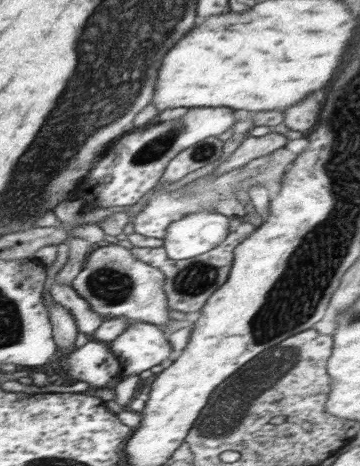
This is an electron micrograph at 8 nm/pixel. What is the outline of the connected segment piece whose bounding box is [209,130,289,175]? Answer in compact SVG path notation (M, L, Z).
M273 130L261 137L250 136L244 139L228 159L209 175L224 174L229 170L240 168L250 162L250 159L266 156L278 148L285 147L288 141L288 137L284 134L276 133Z

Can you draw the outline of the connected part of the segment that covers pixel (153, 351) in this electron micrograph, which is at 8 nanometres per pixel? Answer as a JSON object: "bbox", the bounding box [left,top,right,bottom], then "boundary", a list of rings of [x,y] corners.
{"bbox":[109,321,172,377],"boundary":[[[134,321],[111,341],[109,350],[118,356],[122,377],[127,377],[164,362],[172,352],[172,345],[160,326]]]}

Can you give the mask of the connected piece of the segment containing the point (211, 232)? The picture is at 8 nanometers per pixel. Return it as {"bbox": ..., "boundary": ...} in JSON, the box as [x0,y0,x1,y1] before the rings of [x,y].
{"bbox":[164,212,230,260],"boundary":[[[195,212],[167,228],[164,248],[172,260],[200,256],[220,246],[229,234],[230,218],[218,212]]]}

